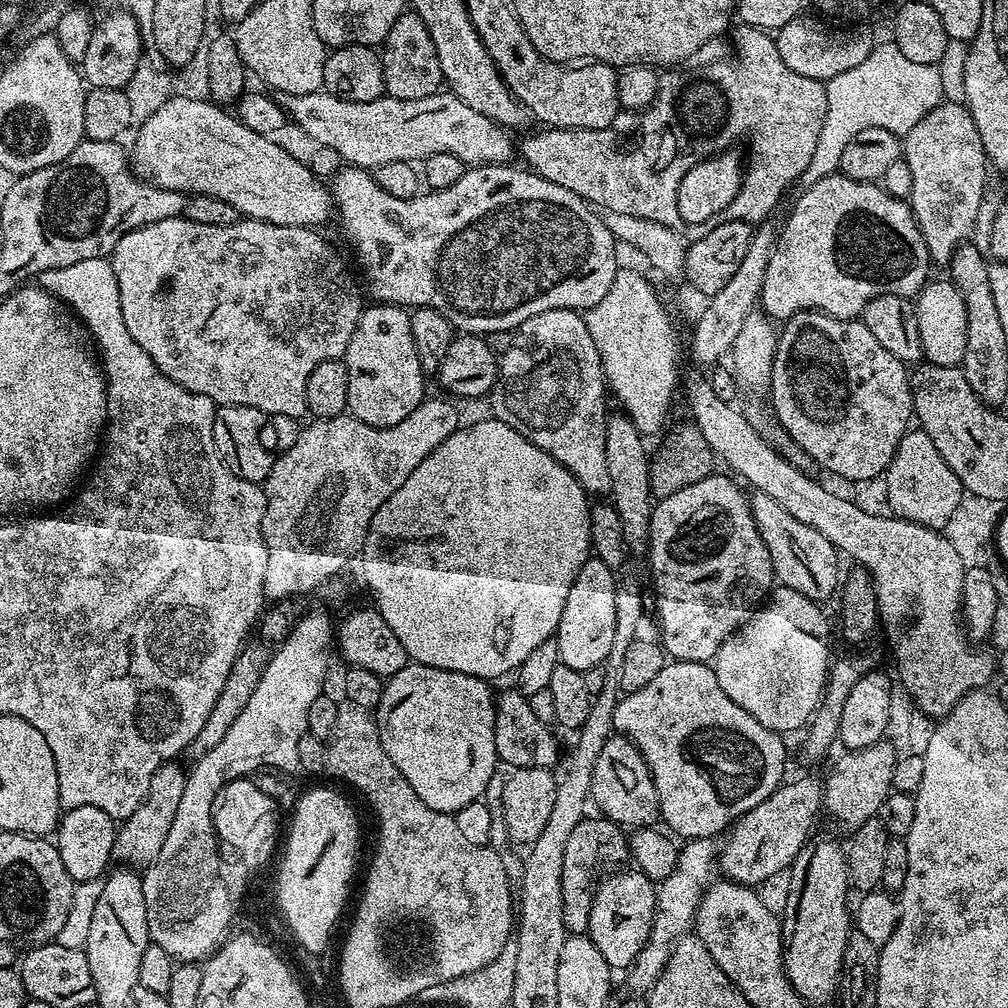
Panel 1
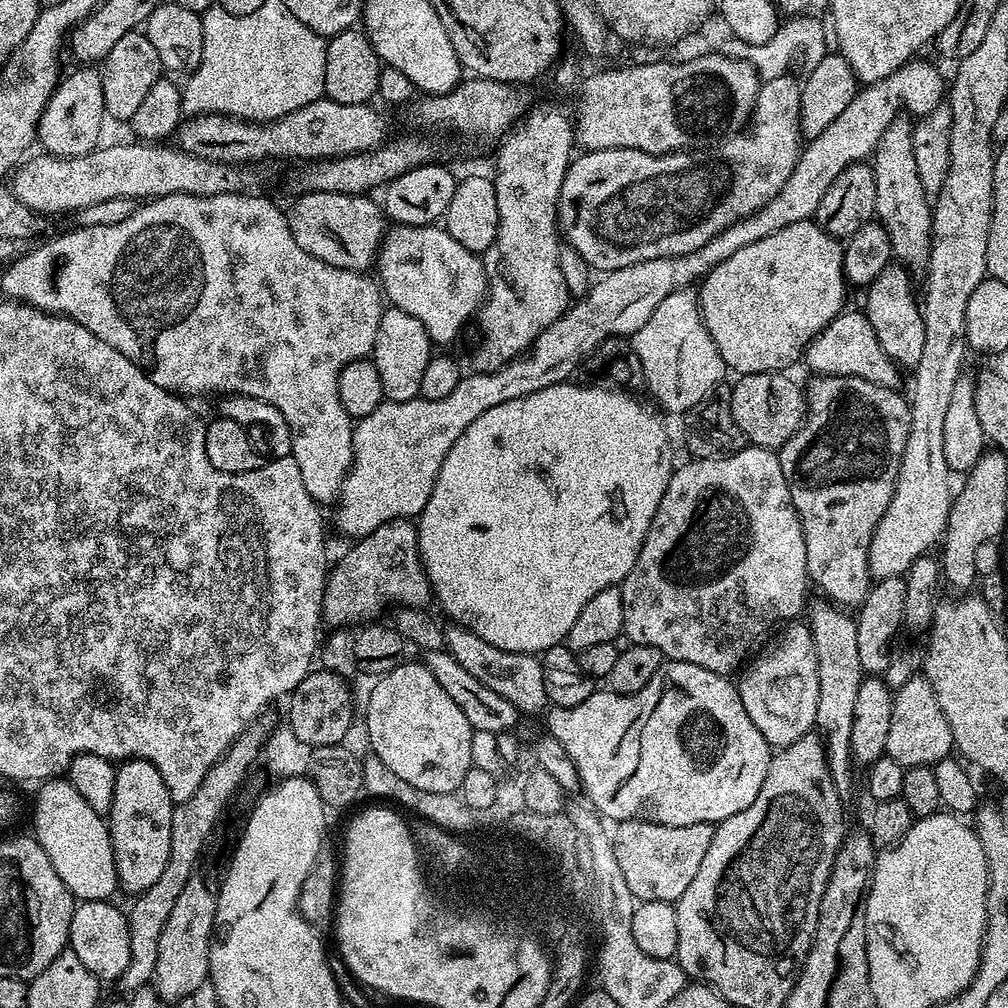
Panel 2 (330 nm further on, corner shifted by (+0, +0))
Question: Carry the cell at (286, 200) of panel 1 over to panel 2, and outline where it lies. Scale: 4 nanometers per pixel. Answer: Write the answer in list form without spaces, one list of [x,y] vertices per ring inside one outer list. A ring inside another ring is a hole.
[[[396,224],[389,227],[384,233],[384,243],[380,245],[379,268],[378,280],[387,303],[418,318],[418,322],[426,326],[426,334],[436,346],[450,343],[463,330],[464,323],[479,313],[486,299],[488,279],[484,273],[483,259],[477,253],[466,250],[462,242],[454,242],[443,226]]]

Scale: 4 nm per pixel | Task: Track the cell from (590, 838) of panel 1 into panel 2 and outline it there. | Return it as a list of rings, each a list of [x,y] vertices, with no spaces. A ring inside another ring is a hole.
[[[621,820],[615,825],[615,828],[611,833],[612,853],[614,854],[614,858],[618,858],[618,866],[622,870],[622,878],[626,878],[626,886],[630,886],[630,894],[634,894],[637,901],[640,902],[657,900],[658,902],[666,902],[667,904],[680,900],[682,894],[686,894],[686,889],[690,886],[690,882],[694,882],[694,877],[698,874],[698,869],[702,867],[702,858],[706,858],[706,849],[710,847],[710,838],[714,838],[714,834],[716,833],[715,827],[710,824],[666,826],[665,824],[655,824],[654,822],[646,822],[645,820]]]

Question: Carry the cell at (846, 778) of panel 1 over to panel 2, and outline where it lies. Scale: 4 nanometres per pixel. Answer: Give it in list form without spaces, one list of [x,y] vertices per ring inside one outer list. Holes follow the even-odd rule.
[[[922,674],[910,678],[892,697],[890,714],[890,734],[886,734],[886,754],[894,758],[906,770],[909,768],[927,768],[940,760],[953,755],[954,745],[950,734],[950,722],[938,706],[934,686]]]

